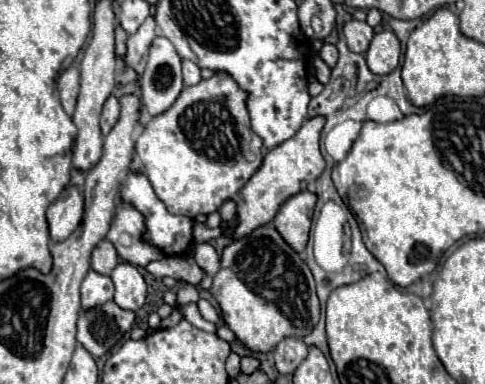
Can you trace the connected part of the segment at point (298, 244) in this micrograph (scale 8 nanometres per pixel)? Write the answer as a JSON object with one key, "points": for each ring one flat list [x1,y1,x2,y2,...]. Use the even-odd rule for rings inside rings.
{"points":[[300,191,292,195,290,199,286,199,280,205,276,217,272,219,274,227,284,237,284,241,298,253,302,253,308,243,308,231,310,231,310,221,312,221,316,199,318,197,314,193]]}

